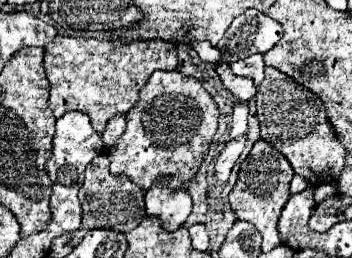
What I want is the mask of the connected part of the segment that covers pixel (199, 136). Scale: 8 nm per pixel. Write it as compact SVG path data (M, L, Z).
M156 71L140 89L140 101L126 113L126 131L108 149L110 173L132 179L142 191L166 183L180 189L190 183L218 129L218 107L206 89L192 89L192 77L180 71Z

